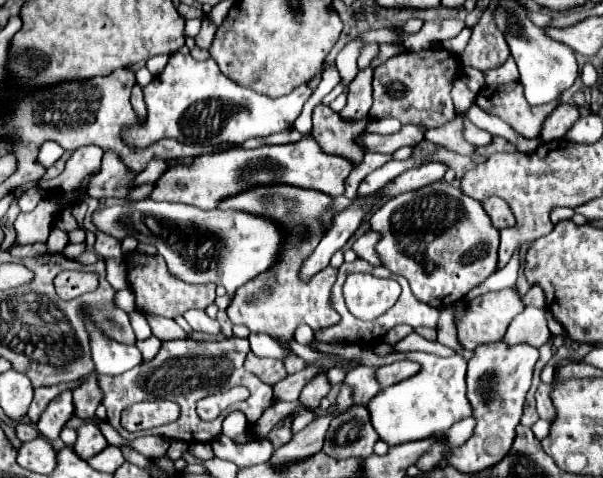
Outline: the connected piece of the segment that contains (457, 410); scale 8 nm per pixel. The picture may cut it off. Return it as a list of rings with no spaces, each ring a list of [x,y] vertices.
[[[309,343],[319,353],[327,355],[339,355],[339,357],[361,360],[362,365],[371,367],[381,367],[391,364],[396,360],[409,359],[417,361],[421,365],[419,373],[413,377],[395,383],[383,391],[379,391],[369,403],[367,409],[371,413],[371,423],[375,431],[379,431],[379,437],[387,445],[399,445],[407,441],[417,441],[431,437],[433,433],[445,433],[449,427],[461,419],[467,419],[471,415],[471,405],[465,395],[465,369],[467,361],[461,355],[451,355],[451,357],[439,357],[421,351],[407,351],[385,357],[379,357],[374,352],[372,346],[347,345],[346,347],[334,347],[325,343]]]

